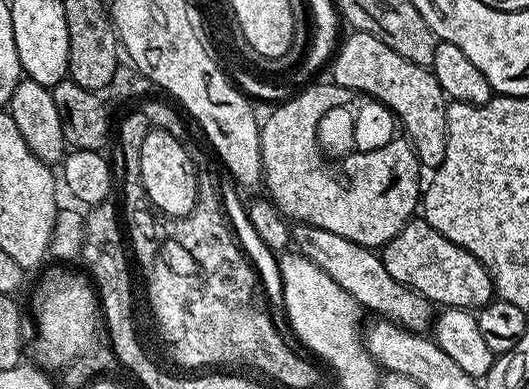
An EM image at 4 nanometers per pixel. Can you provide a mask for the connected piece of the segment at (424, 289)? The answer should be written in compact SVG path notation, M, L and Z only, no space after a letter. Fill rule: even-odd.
M423 217L409 219L408 224L382 248L382 258L386 265L386 273L390 273L394 281L406 285L417 295L426 297L433 305L439 305L441 308L481 309L494 299L492 278L488 276L488 271L478 261L478 257L454 245L454 241L442 237L442 233L438 233L438 229L434 229Z

